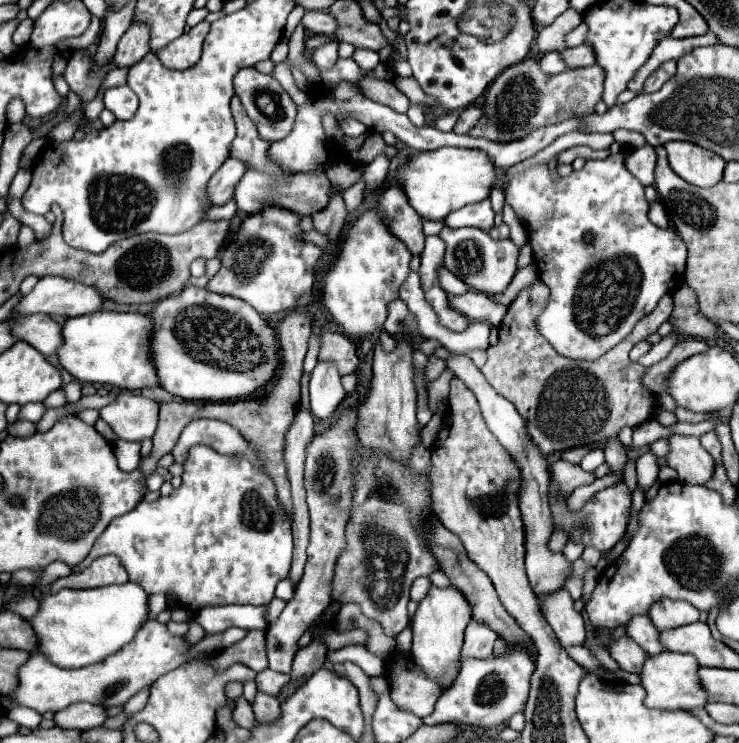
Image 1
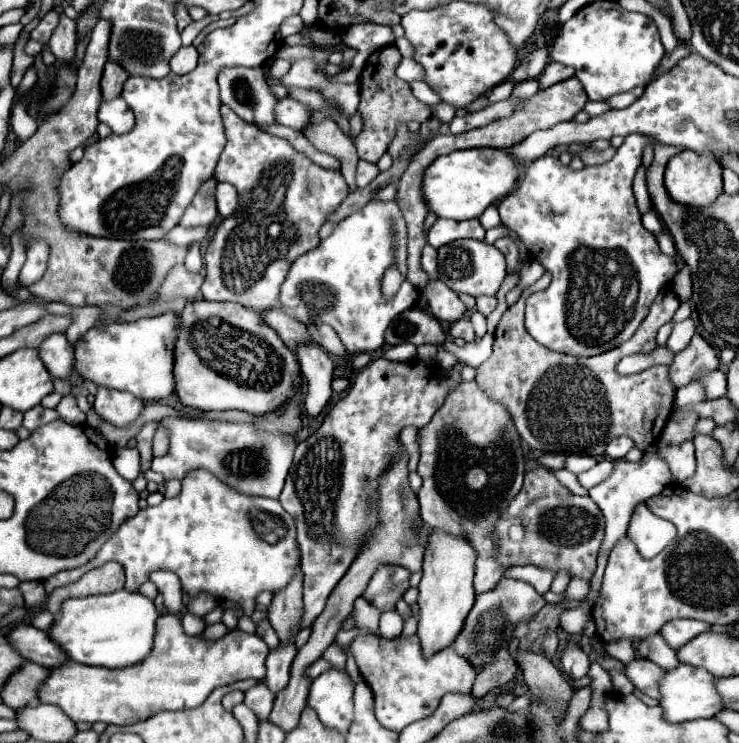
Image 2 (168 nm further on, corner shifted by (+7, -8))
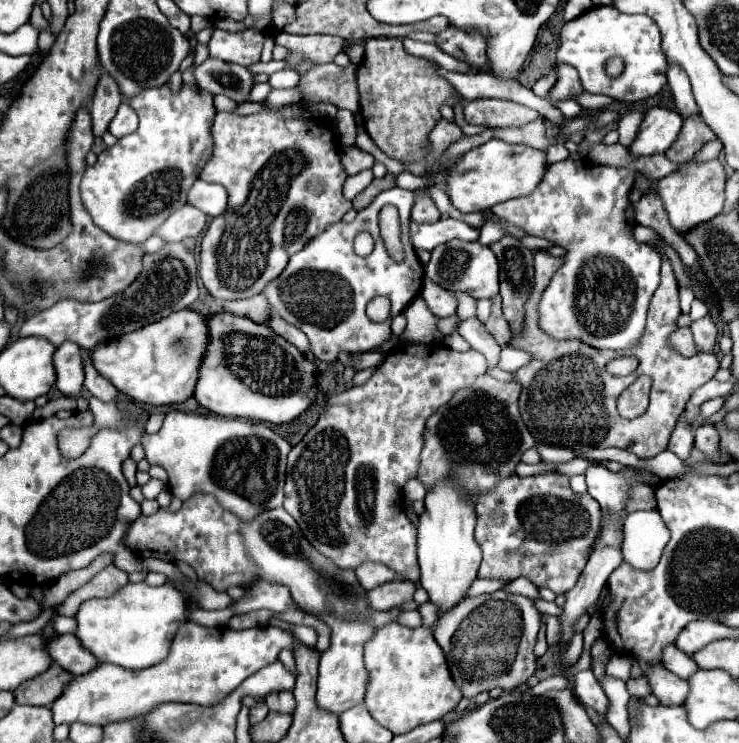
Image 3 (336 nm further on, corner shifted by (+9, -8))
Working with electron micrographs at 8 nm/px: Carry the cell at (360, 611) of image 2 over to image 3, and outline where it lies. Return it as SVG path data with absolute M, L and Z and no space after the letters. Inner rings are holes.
M393 580L389 584L383 584L371 592L367 592L367 604L373 610L391 610L395 606L401 606L403 602L411 600L415 592L415 584L413 582L401 582L401 580Z

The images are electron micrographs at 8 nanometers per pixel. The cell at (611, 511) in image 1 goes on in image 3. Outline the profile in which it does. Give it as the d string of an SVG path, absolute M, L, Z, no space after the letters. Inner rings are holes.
M539 474L539 476L529 476L529 478L521 478L521 476L511 476L511 480L501 480L501 484L497 484L497 488L493 492L489 492L487 496L481 496L477 500L477 506L475 506L475 514L477 514L477 526L475 526L475 540L477 544L481 546L483 550L483 562L479 566L479 578L509 578L509 580L515 580L519 576L525 576L529 578L537 588L551 588L555 594L565 594L569 592L579 574L583 572L585 564L587 564L587 558L589 558L589 550L599 534L599 528L601 528L601 508L599 504L587 496L587 494L575 494L571 488L569 488L569 478L563 476L563 474Z

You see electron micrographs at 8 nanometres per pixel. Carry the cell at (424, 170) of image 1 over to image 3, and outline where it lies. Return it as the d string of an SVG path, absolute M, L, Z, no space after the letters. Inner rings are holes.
M491 140L491 142L485 142L483 146L477 146L465 152L459 158L459 162L449 168L445 190L451 204L461 214L489 210L497 202L527 196L541 182L545 164L547 164L545 152L541 150L535 150L529 146L513 146L501 140Z

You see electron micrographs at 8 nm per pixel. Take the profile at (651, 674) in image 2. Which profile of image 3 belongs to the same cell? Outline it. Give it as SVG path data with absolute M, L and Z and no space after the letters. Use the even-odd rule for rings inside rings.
M661 664L651 666L645 676L647 676L647 680L649 680L651 692L657 696L657 700L659 700L663 706L683 704L685 692L689 692L689 686L687 686L685 680L681 680L679 676L675 676L675 674L669 672L667 668L663 668Z

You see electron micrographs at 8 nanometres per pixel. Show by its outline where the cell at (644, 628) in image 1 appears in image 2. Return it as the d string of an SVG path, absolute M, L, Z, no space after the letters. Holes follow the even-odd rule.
M661 634L645 638L645 650L647 650L645 658L653 660L663 670L671 670L671 668L677 668L681 664L677 658L677 652L671 646L667 646L667 642L663 640ZM651 642L653 642L653 658L651 658Z

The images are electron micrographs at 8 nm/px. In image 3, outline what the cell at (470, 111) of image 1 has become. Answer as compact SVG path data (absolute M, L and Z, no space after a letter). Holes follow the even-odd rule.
M481 98L465 104L465 120L475 126L521 127L535 118L539 118L539 112L511 100Z

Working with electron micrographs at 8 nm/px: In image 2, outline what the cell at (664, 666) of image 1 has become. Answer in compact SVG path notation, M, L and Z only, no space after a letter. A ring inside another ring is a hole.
M681 664L675 670L667 672L659 684L661 690L661 708L665 710L665 720L669 722L689 722L699 718L713 718L723 708L723 698L715 692L715 678L705 668L695 668L689 664Z

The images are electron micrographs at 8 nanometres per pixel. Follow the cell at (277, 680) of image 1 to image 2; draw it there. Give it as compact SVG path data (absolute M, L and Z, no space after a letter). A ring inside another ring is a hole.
M265 682L253 686L251 690L245 692L245 704L255 712L255 716L259 720L269 718L269 712L273 708L273 700L275 700L275 694L271 694L271 690L267 688Z

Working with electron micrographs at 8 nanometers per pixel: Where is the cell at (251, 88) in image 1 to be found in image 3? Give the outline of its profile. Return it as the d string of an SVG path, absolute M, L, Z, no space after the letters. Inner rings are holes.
M207 58L201 66L195 68L195 80L199 88L205 88L215 96L223 94L237 104L249 102L249 92L255 84L249 68L213 58Z

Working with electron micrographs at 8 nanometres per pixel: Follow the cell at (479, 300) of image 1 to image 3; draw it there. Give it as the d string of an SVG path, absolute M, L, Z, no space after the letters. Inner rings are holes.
M425 278L423 280L423 292L421 296L425 298L429 310L437 316L437 318L447 318L457 314L457 298L451 290L435 284L433 280Z

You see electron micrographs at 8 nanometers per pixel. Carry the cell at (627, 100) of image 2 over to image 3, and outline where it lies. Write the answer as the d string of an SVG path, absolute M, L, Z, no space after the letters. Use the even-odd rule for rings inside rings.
M583 92L581 96L575 98L585 110L591 110L591 112L599 112L599 110L605 110L609 104L613 104L613 98L609 96L597 96L597 94L589 94L589 92Z

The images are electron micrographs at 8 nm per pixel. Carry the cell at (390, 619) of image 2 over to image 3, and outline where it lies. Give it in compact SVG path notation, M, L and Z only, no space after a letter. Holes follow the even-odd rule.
M401 610L401 614L397 616L397 622L407 626L407 628L417 628L417 626L421 626L421 616L419 616L417 610L411 610L411 612L409 610Z

